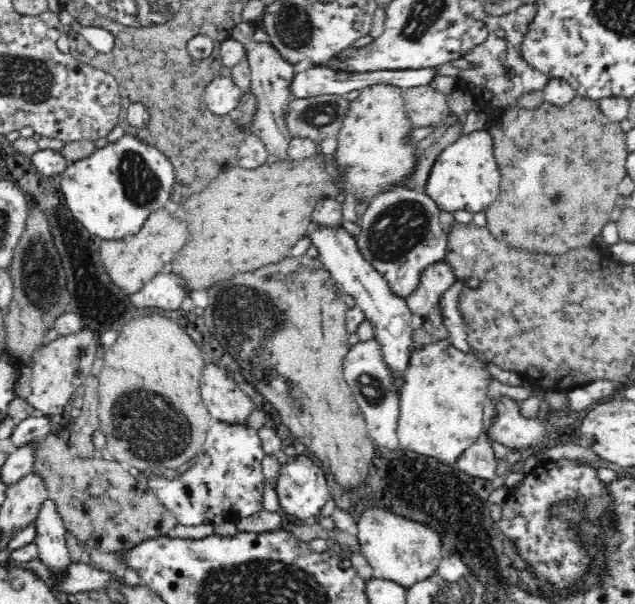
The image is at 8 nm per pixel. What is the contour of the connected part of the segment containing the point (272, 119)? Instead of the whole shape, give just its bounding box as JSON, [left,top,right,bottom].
[246,43,295,160]

